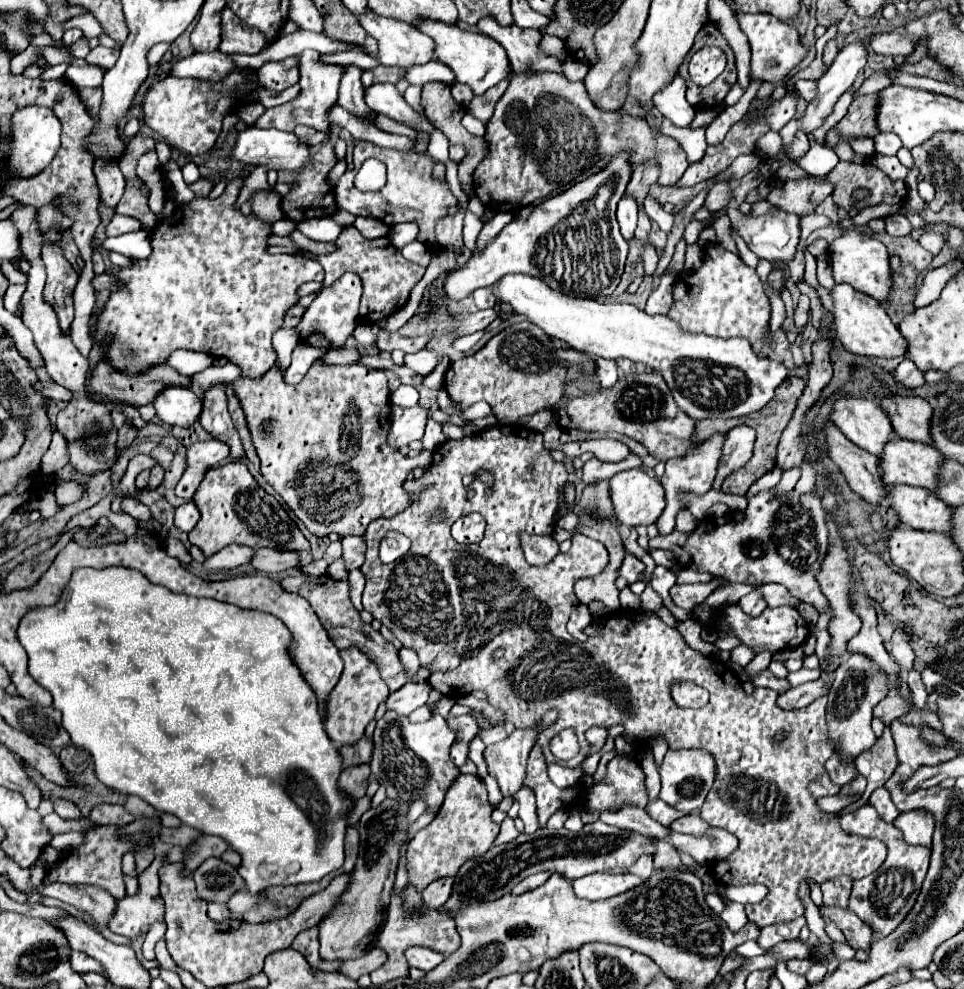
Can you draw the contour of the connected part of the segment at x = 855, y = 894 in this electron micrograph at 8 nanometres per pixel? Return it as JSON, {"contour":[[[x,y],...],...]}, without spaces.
{"contour":[[[864,804],[856,812],[844,814],[840,818],[840,826],[848,834],[878,838],[888,848],[888,856],[876,872],[872,872],[870,876],[864,876],[860,880],[854,880],[852,896],[850,896],[850,904],[848,904],[848,910],[854,912],[858,918],[862,918],[862,922],[866,922],[874,930],[876,940],[884,938],[904,920],[904,916],[914,906],[914,902],[918,898],[918,892],[920,892],[920,886],[922,886],[922,880],[924,880],[926,870],[928,870],[930,848],[906,844],[904,838],[902,838],[902,832],[894,824],[886,824],[878,816],[878,812],[874,810],[872,804]]]}

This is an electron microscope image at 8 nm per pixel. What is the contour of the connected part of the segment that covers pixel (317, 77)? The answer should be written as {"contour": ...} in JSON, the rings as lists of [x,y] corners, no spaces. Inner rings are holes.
{"contour":[[[306,50],[300,56],[300,96],[294,98],[292,102],[286,102],[282,106],[276,108],[268,108],[256,122],[256,128],[278,128],[284,132],[292,132],[296,128],[296,124],[306,124],[318,130],[326,130],[328,128],[328,120],[326,120],[326,112],[330,110],[332,104],[336,104],[338,98],[338,82],[342,78],[344,66],[342,64],[326,64],[320,60],[320,54],[314,50]]]}

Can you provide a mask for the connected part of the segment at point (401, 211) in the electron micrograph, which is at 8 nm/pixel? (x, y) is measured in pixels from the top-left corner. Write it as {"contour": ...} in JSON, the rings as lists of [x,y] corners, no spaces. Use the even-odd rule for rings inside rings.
{"contour":[[[358,140],[354,146],[354,170],[346,172],[340,182],[334,186],[334,198],[336,206],[342,210],[348,210],[354,216],[372,216],[382,220],[388,226],[394,226],[398,222],[416,222],[420,226],[418,240],[424,242],[428,248],[436,250],[434,242],[434,222],[442,216],[446,216],[448,206],[456,206],[458,200],[450,192],[448,184],[440,184],[432,178],[432,164],[436,160],[430,156],[420,156],[416,152],[396,152],[396,150],[384,150],[380,146],[374,146],[372,142]],[[368,158],[378,158],[386,164],[388,170],[388,182],[382,190],[378,192],[360,192],[354,190],[354,178]],[[408,210],[408,212],[406,212]]]}

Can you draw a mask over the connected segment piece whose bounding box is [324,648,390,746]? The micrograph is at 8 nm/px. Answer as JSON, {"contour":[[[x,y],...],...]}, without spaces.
{"contour":[[[346,648],[346,650],[340,650],[340,656],[344,660],[344,672],[336,688],[330,692],[328,708],[326,708],[328,718],[326,718],[324,728],[334,744],[346,746],[346,744],[354,744],[356,740],[364,736],[364,730],[374,718],[378,704],[390,694],[390,690],[380,680],[376,664],[364,652],[358,652],[358,648]]]}

